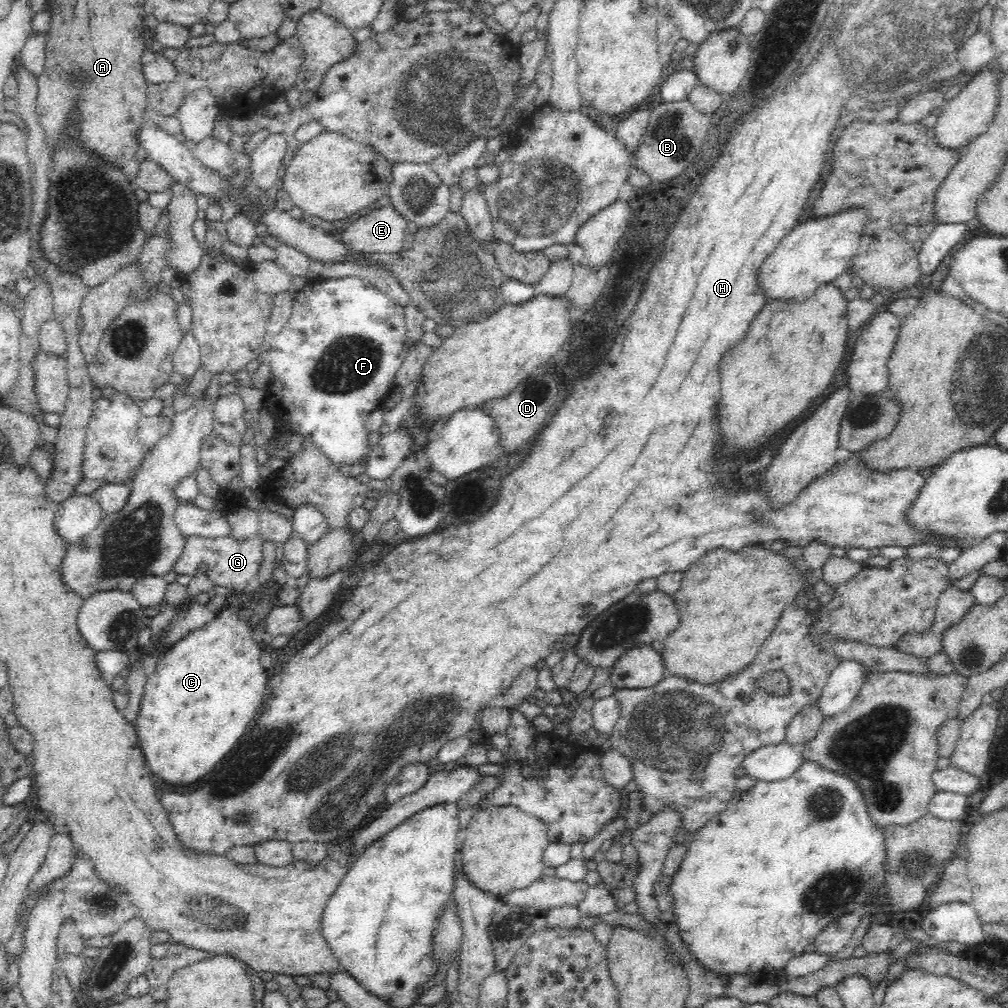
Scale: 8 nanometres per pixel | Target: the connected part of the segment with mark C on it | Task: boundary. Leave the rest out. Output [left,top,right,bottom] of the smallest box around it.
[136,602,268,786]

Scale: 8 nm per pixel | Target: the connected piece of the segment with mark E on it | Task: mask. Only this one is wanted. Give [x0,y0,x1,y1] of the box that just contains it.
[341,206,409,253]

